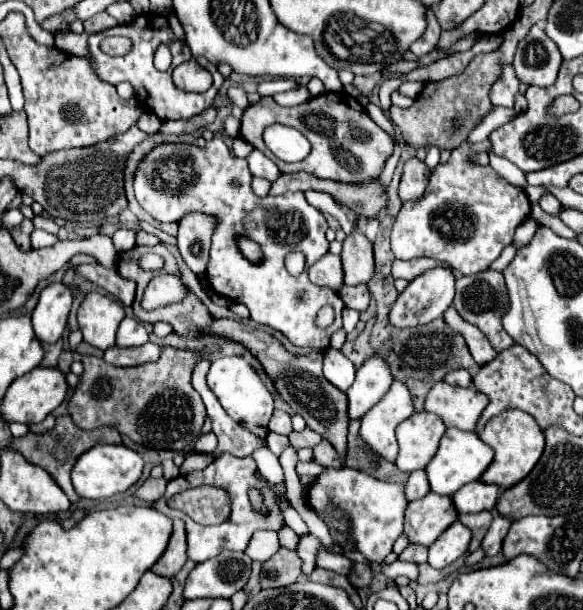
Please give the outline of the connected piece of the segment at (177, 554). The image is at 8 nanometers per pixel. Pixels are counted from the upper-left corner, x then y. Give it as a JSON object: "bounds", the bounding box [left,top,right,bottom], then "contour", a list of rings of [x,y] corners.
{"bounds":[152,521,186,577],"contour":[[[174,521],[174,531],[170,535],[168,547],[164,551],[164,555],[152,565],[152,573],[160,575],[160,577],[174,577],[182,565],[186,563],[186,531],[184,531],[184,523],[182,521]]]}

